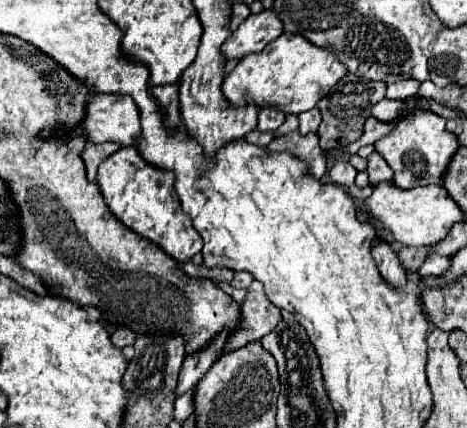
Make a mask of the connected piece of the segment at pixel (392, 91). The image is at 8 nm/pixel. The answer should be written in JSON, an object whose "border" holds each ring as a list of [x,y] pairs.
{"border":[[[401,80],[401,82],[395,82],[395,84],[389,84],[387,86],[387,98],[409,98],[409,96],[415,96],[419,90],[419,82],[417,80]]]}

